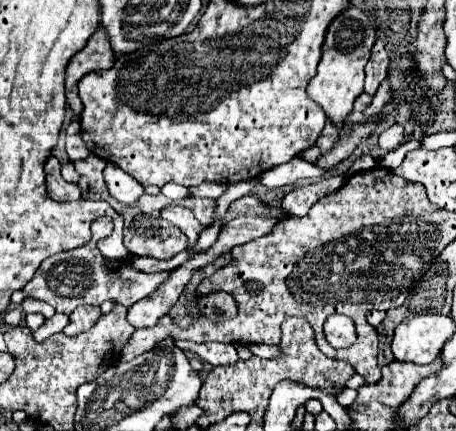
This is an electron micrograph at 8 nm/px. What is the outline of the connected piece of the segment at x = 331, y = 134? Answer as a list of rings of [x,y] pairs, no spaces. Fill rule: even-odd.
[[[327,119],[325,126],[315,145],[320,149],[321,152],[328,152],[337,143],[338,136],[339,129],[332,122],[330,122],[329,119]]]

